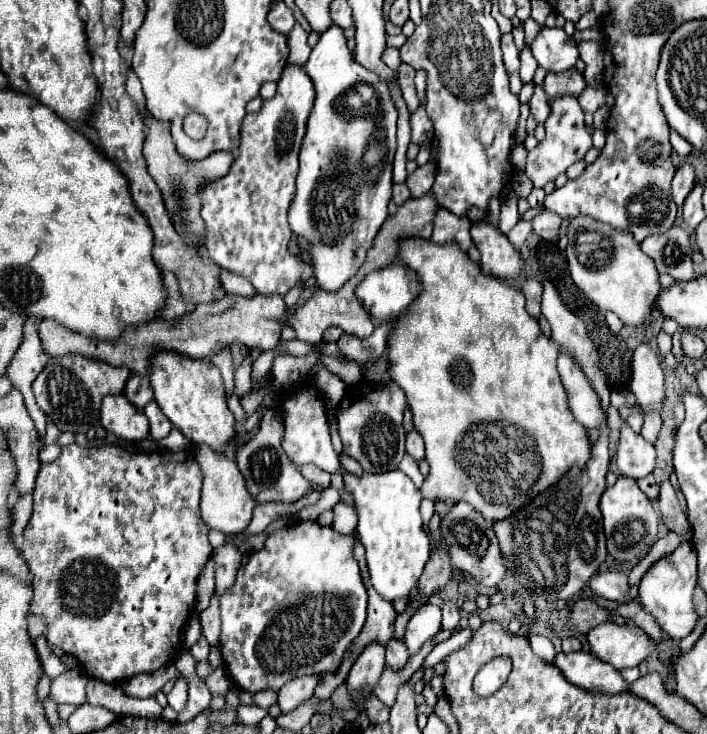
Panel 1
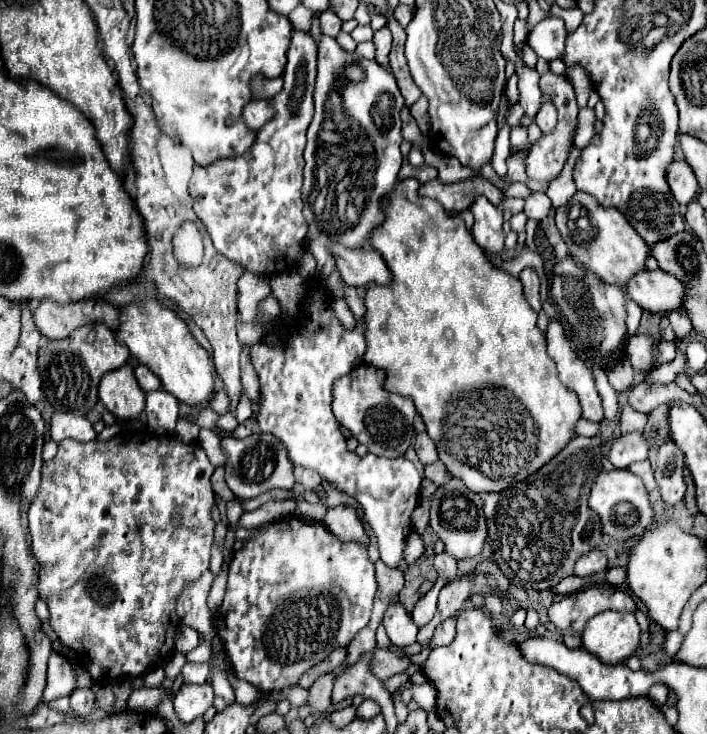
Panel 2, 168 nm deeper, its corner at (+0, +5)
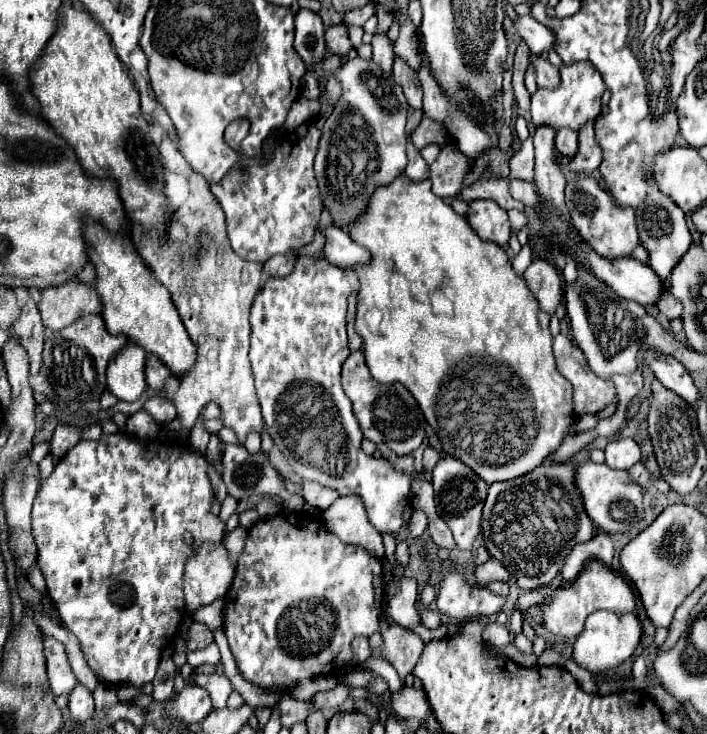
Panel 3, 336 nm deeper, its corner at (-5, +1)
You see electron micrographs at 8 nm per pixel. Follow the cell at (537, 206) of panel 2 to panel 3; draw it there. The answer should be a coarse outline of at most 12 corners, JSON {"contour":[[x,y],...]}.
{"contour":[[512,178],[508,188],[526,206],[538,202],[532,182]]}

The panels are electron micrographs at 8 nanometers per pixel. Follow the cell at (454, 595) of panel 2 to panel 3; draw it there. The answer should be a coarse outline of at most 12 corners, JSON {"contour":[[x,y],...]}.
{"contour":[[490,558],[476,568],[482,584],[510,580],[510,572]]}

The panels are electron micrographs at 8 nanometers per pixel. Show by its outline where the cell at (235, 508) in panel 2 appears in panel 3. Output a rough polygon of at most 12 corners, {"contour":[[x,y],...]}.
{"contour":[[238,526],[224,534],[222,544],[232,566],[244,548],[246,528]]}

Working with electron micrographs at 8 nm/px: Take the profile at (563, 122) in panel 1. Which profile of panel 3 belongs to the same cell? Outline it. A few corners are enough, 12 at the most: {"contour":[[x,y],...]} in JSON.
{"contour":[[530,52],[528,64],[536,70],[540,88],[560,84],[558,68]]}

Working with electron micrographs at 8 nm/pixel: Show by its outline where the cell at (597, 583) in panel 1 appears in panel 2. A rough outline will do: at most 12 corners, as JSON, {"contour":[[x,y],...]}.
{"contour":[[599,550],[581,556],[575,576],[603,576],[607,556]]}

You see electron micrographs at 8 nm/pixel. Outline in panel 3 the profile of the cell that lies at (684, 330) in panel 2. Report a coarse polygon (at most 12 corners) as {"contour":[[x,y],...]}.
{"contour":[[670,292],[660,294],[656,306],[666,318],[682,314],[680,304]]}

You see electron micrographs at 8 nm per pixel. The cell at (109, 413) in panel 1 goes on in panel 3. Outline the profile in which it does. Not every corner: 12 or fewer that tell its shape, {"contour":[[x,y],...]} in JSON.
{"contour":[[132,340],[110,360],[106,380],[118,400],[146,390],[144,348]]}

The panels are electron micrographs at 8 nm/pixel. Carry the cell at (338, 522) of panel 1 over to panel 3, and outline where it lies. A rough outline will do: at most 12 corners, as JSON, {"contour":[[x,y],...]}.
{"contour":[[340,496],[322,512],[344,544],[384,558],[382,534],[358,496]]}

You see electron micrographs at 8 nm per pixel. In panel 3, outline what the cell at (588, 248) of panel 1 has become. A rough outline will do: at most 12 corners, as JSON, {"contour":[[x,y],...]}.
{"contour":[[592,176],[566,188],[580,236],[604,258],[630,256],[638,230],[632,208]]}

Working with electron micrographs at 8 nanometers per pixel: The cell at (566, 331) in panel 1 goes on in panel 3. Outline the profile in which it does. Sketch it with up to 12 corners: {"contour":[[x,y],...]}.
{"contour":[[576,464],[488,488],[488,552],[522,590],[594,536]]}

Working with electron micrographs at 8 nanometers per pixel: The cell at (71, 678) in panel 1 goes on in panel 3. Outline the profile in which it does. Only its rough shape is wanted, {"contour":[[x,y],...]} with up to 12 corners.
{"contour":[[46,636],[48,682],[54,696],[70,694],[78,680],[64,644]]}

